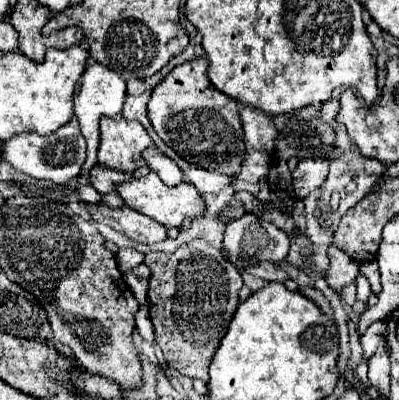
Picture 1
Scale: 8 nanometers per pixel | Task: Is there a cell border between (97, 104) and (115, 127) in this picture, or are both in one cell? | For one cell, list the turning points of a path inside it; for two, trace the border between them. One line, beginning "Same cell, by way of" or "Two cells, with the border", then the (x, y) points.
Two cells, with the border (98, 164), (97, 153), (100, 145), (99, 121), (103, 117), (115, 118), (120, 116)

